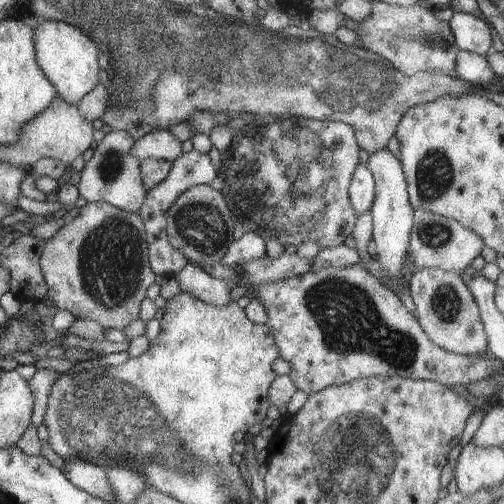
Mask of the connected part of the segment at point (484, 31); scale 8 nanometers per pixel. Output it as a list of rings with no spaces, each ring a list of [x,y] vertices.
[[[457,10],[449,20],[449,24],[453,28],[460,51],[486,55],[493,50],[490,29],[484,20]]]

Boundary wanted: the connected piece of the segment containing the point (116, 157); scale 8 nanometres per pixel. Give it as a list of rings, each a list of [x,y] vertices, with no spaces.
[[[106,130],[98,136],[98,146],[81,170],[81,180],[77,184],[80,196],[89,202],[106,202],[126,212],[139,213],[144,204],[146,188],[140,172],[141,160],[130,154],[136,140],[124,131]]]

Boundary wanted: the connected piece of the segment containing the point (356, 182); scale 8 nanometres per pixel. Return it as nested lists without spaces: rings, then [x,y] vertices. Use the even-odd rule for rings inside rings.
[[[359,164],[349,186],[350,204],[359,217],[371,209],[376,196],[375,178],[367,164]]]

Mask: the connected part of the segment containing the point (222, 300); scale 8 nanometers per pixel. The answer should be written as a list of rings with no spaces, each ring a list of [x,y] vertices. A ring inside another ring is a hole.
[[[188,263],[180,272],[172,275],[180,285],[180,290],[191,293],[200,300],[214,306],[226,306],[234,302],[231,297],[232,284],[218,280],[198,263]]]

